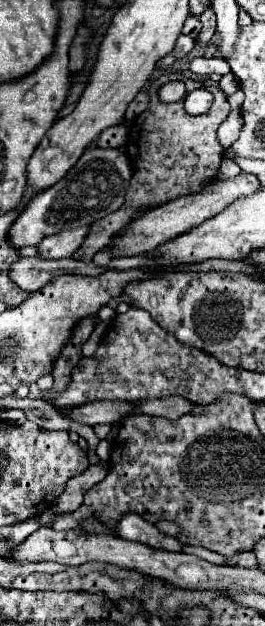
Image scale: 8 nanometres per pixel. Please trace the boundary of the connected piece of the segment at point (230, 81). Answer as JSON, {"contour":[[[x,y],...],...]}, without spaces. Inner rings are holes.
{"contour":[[[229,72],[229,74],[225,74],[221,80],[219,80],[219,88],[221,88],[221,92],[225,94],[225,96],[231,96],[231,94],[235,94],[237,92],[237,78],[233,76],[233,72]]]}

